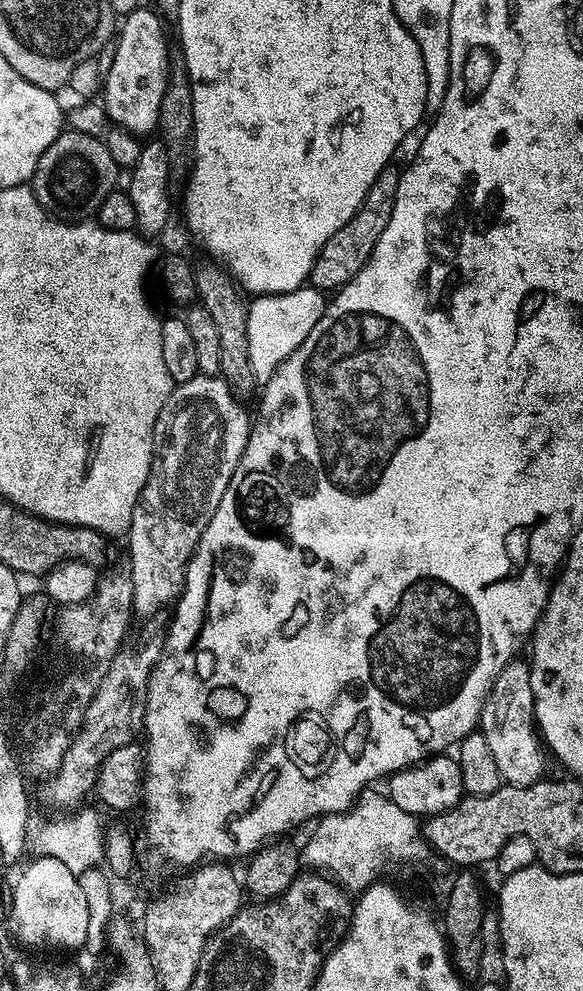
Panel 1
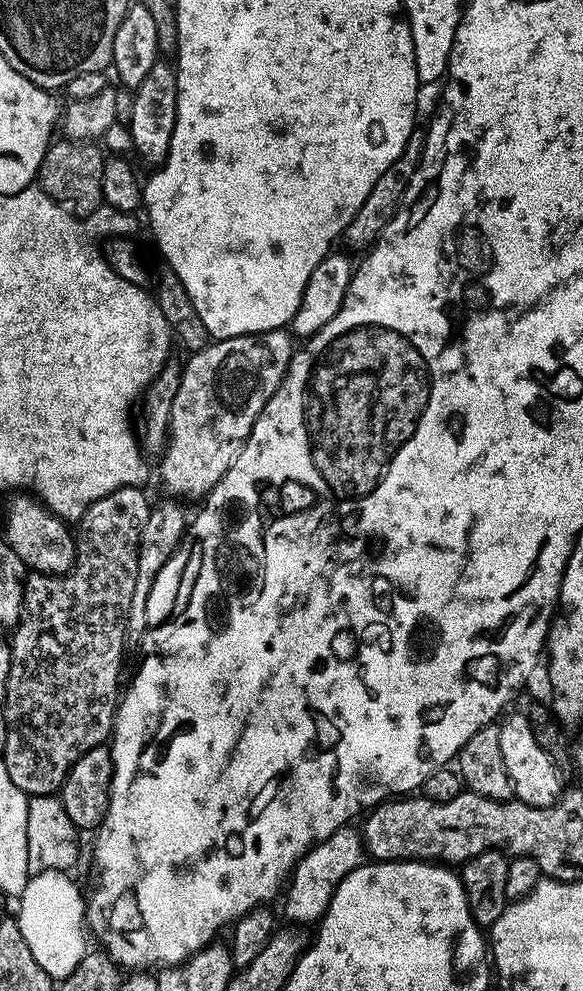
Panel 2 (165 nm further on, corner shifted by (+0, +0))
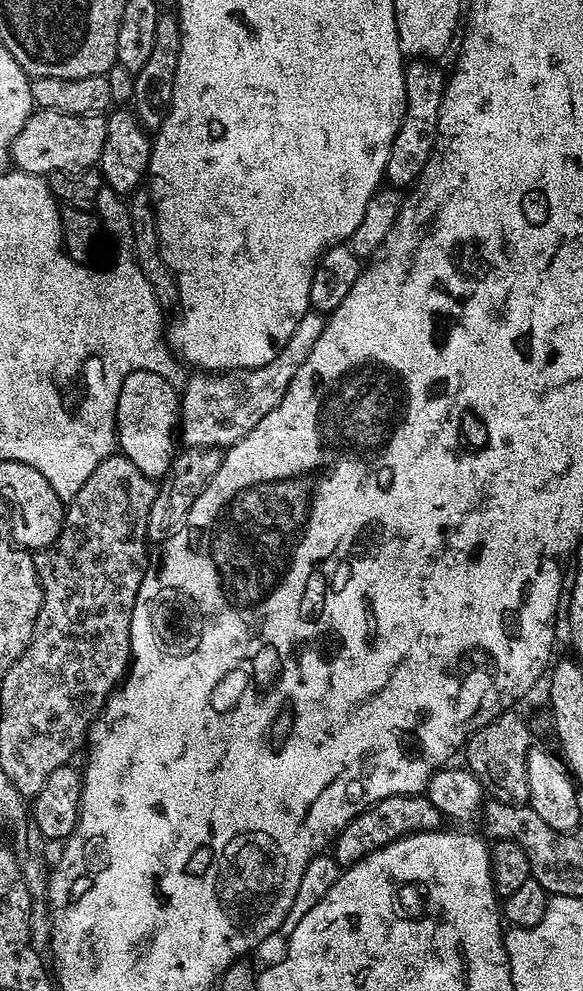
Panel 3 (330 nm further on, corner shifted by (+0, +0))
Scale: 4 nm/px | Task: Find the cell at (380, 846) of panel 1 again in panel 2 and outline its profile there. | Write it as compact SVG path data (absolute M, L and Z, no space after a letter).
M352 826L339 828L330 834L330 838L313 846L296 864L286 885L286 895L283 897L285 918L296 924L315 925L330 906L334 890L338 890L342 878L346 878L346 874L360 867L365 860L364 837L357 829L355 832Z

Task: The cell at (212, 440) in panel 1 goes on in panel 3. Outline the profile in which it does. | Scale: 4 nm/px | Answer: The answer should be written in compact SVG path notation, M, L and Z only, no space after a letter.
M315 310L307 312L274 362L266 362L266 366L215 374L192 374L196 376L189 378L180 396L178 432L183 443L189 448L224 450L250 434L250 430L254 430L254 426L258 426L258 422L262 422L262 418L266 418L266 414L282 402L290 382L294 382L294 374L298 374L298 370L302 370L302 362L310 358L310 350L314 350L314 342L318 342L322 335L324 322L325 317L321 313Z

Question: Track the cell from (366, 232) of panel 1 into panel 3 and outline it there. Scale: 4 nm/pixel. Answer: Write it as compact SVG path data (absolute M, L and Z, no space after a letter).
M416 58L404 70L404 89L406 90L404 117L398 134L388 149L386 169L387 183L400 190L407 189L416 183L436 145L438 118L446 83L446 72L436 64L439 63L428 58Z

